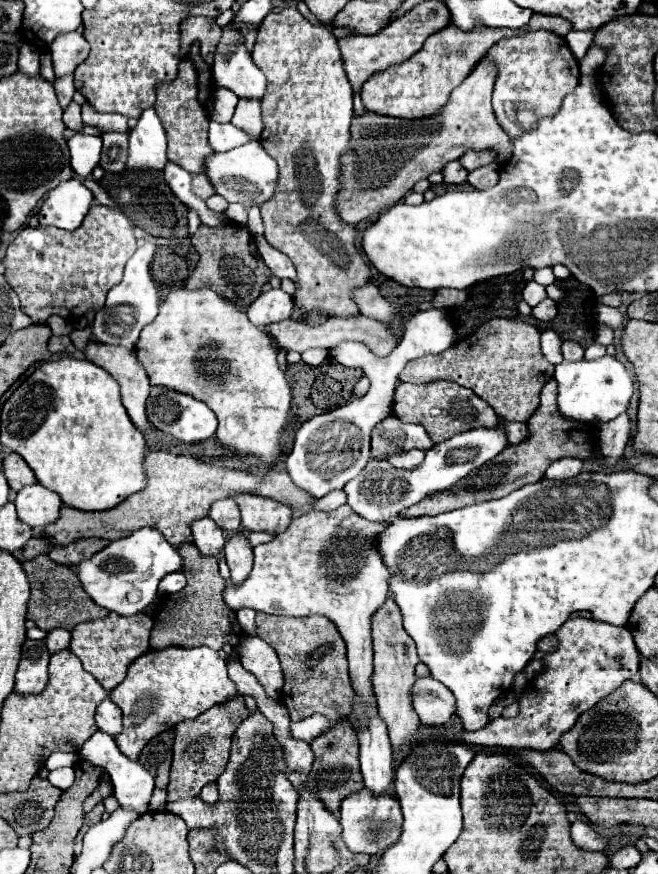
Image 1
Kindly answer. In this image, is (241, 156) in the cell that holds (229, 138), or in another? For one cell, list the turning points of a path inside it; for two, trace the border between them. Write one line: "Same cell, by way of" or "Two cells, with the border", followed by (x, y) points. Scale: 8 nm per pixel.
Two cells, with the border (213, 152), (221, 153), (231, 151), (232, 149), (235, 149), (236, 147), (241, 147), (242, 145), (245, 145), (246, 143), (249, 143), (253, 140)

